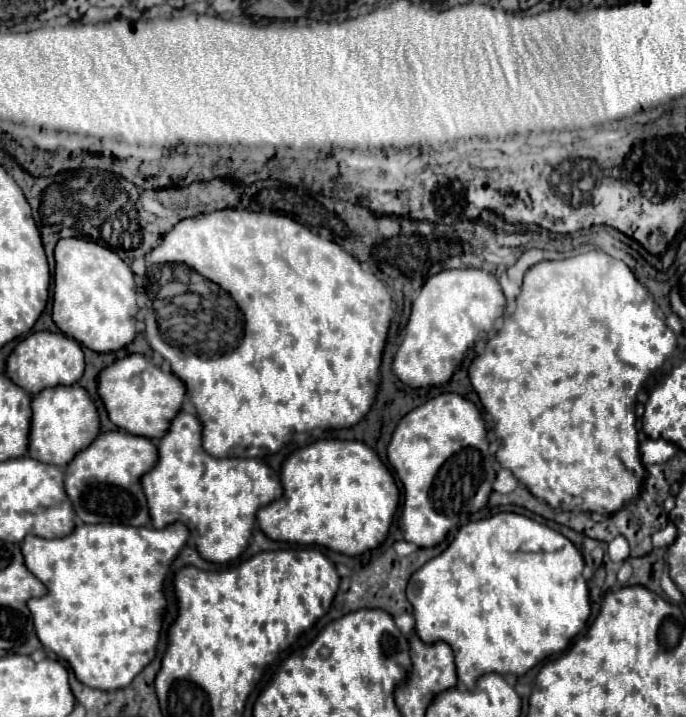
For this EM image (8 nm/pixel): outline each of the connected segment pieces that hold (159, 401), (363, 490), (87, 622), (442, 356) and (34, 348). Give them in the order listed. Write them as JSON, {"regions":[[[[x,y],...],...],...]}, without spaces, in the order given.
{"regions":[[[[131,353],[123,359],[115,359],[111,365],[99,371],[97,393],[105,405],[109,419],[119,429],[133,435],[159,439],[181,409],[185,387],[173,373],[161,371],[139,353]]],[[[321,439],[293,451],[281,465],[283,497],[257,511],[261,531],[275,541],[321,545],[361,555],[385,541],[399,505],[399,489],[377,453],[361,441]]],[[[77,523],[69,535],[57,539],[27,535],[21,545],[25,565],[47,587],[47,595],[27,601],[37,637],[43,647],[65,659],[75,671],[75,677],[87,687],[103,691],[127,687],[155,657],[161,617],[165,611],[163,581],[169,565],[183,549],[187,539],[189,531],[183,523],[171,523],[163,529],[117,523]]],[[[469,267],[445,269],[431,275],[411,303],[405,337],[393,359],[395,375],[411,387],[447,383],[481,331],[493,329],[495,319],[503,317],[503,313],[505,295],[493,275]]],[[[37,331],[19,341],[19,345],[13,349],[13,353],[7,357],[7,375],[9,379],[25,389],[29,395],[39,393],[43,387],[57,387],[57,385],[73,385],[83,375],[83,351],[81,345],[63,335],[63,333],[51,333],[51,331]]]]}

